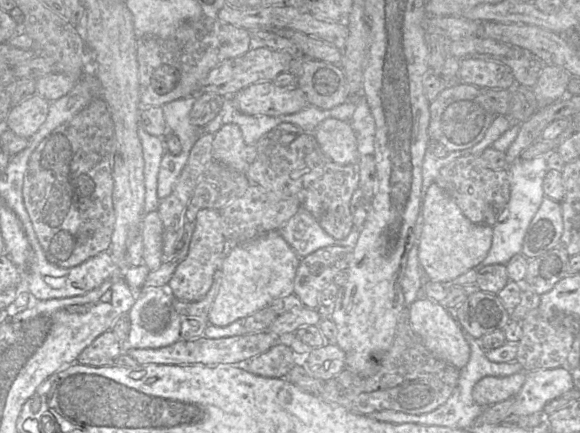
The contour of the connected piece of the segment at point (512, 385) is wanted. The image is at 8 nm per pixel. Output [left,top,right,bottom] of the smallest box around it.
[472,371,527,407]

